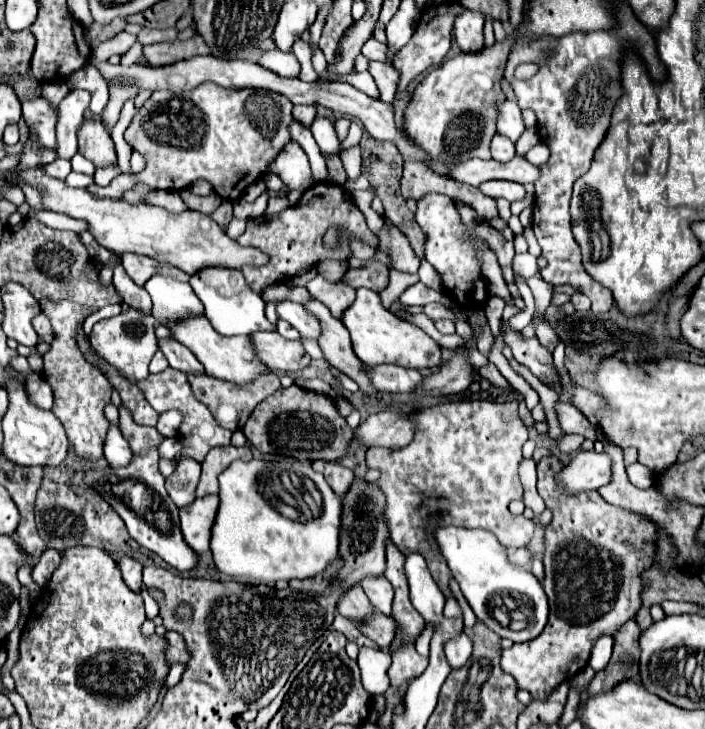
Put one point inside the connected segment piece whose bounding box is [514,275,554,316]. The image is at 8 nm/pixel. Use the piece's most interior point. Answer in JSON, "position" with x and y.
{"position":[542,291]}

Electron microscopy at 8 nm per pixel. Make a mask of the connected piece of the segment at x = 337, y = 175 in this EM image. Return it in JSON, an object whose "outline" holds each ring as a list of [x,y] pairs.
{"outline":[[[332,154],[327,159],[327,168],[331,179],[335,183],[344,185],[347,182],[347,175],[338,154]]]}

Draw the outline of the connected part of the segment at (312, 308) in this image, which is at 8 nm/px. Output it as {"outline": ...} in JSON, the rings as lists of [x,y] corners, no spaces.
{"outline":[[[311,298],[303,306],[307,308],[307,312],[313,318],[317,318],[317,322],[321,326],[319,346],[323,350],[325,360],[331,366],[335,366],[337,370],[341,370],[343,374],[347,374],[351,380],[355,380],[359,384],[361,392],[375,394],[375,388],[371,388],[371,384],[367,384],[367,376],[363,376],[363,372],[359,372],[361,360],[355,360],[355,354],[351,352],[351,340],[347,336],[347,328],[343,326],[343,322],[339,318],[335,318],[325,304],[319,304],[319,300]]]}

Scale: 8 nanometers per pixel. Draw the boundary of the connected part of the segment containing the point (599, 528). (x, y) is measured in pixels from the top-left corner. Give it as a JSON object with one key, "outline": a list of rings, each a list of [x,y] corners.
{"outline":[[[547,456],[537,464],[537,490],[543,496],[547,508],[553,512],[551,524],[545,528],[545,594],[549,598],[549,620],[545,630],[531,642],[513,644],[511,648],[501,652],[501,668],[511,674],[519,688],[529,690],[535,700],[545,700],[547,694],[553,692],[557,684],[573,678],[581,672],[593,648],[593,642],[603,634],[613,634],[637,614],[641,608],[641,572],[647,570],[647,560],[651,560],[651,548],[643,548],[639,544],[639,536],[647,536],[647,528],[639,524],[639,516],[635,512],[615,508],[597,492],[583,492],[579,496],[567,496],[559,492],[555,484],[555,472],[561,468],[559,458]]]}

